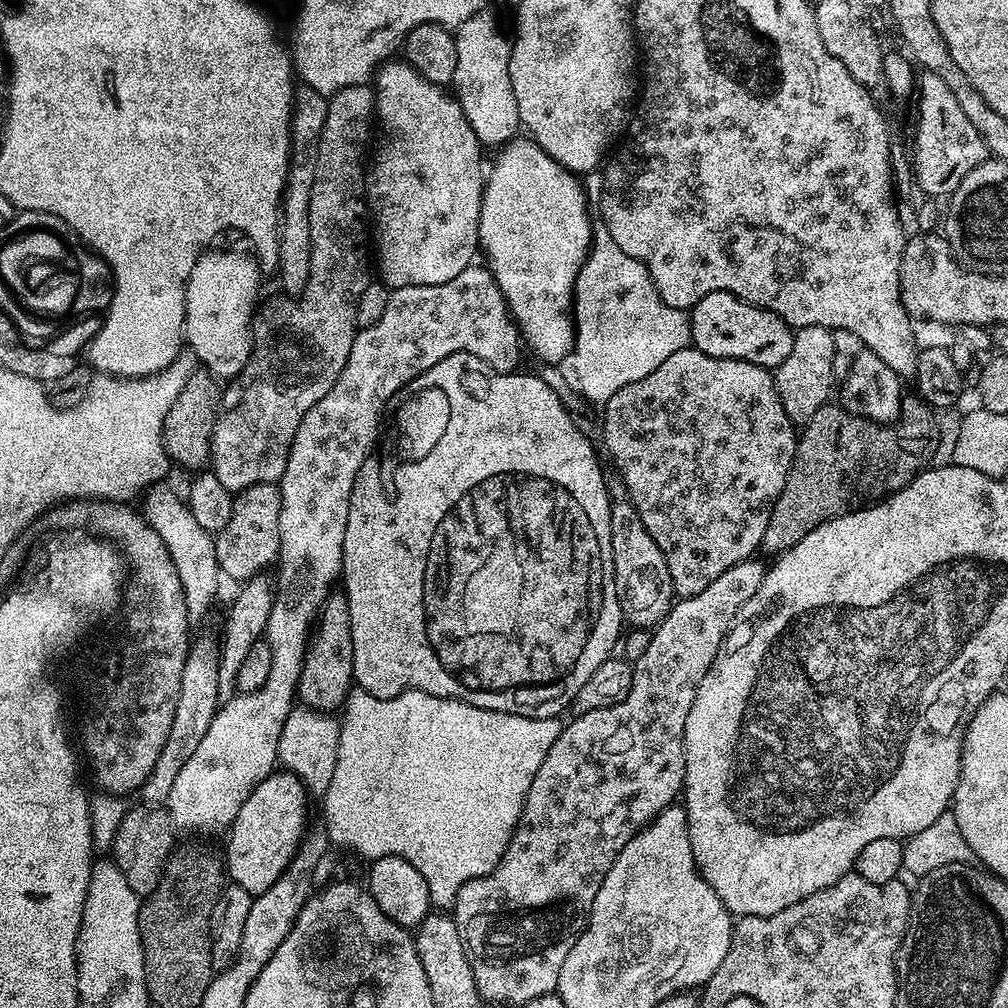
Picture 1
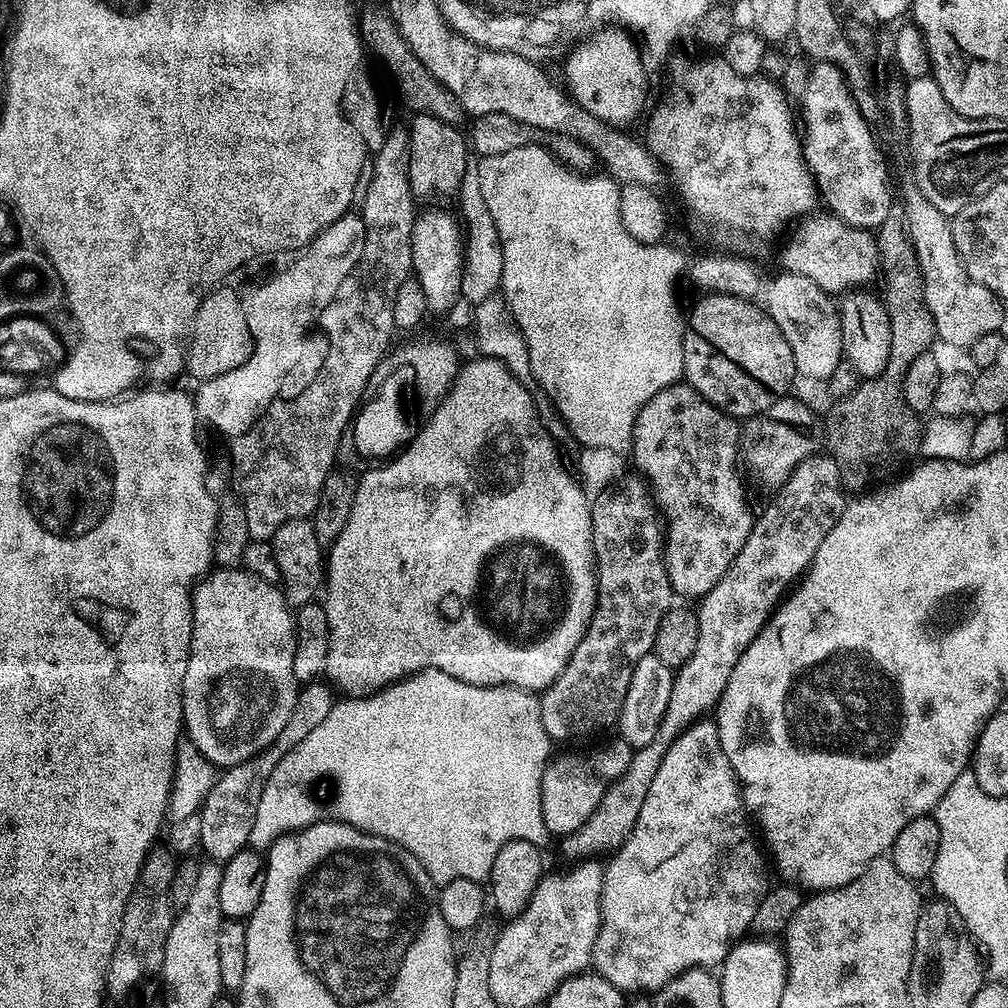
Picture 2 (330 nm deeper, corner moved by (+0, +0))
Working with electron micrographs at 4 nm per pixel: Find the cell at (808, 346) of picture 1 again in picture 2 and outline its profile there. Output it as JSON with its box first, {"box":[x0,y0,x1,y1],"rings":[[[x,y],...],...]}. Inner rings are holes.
{"box":[742,398,818,489],"rings":[[[797,398],[774,402],[770,410],[751,417],[742,428],[742,464],[747,475],[752,475],[764,488],[779,489],[792,471],[817,451],[818,420],[816,424],[815,419],[813,411]]]}

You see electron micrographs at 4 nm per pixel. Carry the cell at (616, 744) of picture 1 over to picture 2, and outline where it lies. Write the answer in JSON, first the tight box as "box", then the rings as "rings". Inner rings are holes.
{"box":[562,454,846,858],"rings":[[[813,454],[806,457],[792,471],[787,482],[780,485],[778,491],[773,495],[777,496],[773,498],[772,505],[761,516],[759,513],[755,517],[750,530],[750,538],[746,538],[746,546],[742,546],[742,550],[738,550],[738,558],[734,558],[734,562],[730,562],[726,574],[722,574],[722,578],[718,582],[718,586],[714,586],[714,590],[707,592],[699,601],[700,608],[695,609],[696,621],[698,622],[698,642],[694,646],[691,658],[680,668],[675,669],[672,677],[672,689],[670,690],[670,706],[666,706],[666,714],[662,718],[658,734],[647,746],[633,751],[628,769],[605,790],[597,808],[590,814],[585,824],[563,837],[562,842],[564,842],[566,855],[576,856],[572,858],[596,858],[601,855],[599,852],[611,853],[624,843],[624,839],[628,837],[626,825],[638,818],[638,810],[642,810],[642,802],[646,802],[646,790],[650,790],[650,782],[654,782],[654,774],[658,774],[658,766],[662,762],[666,750],[680,737],[685,728],[695,724],[705,714],[711,713],[719,704],[726,682],[730,678],[738,658],[746,650],[746,646],[750,646],[750,642],[763,630],[769,616],[781,603],[785,593],[793,587],[794,581],[808,571],[808,566],[818,550],[818,546],[822,544],[822,538],[826,538],[826,534],[830,534],[834,522],[842,514],[846,503],[846,489],[840,482],[840,467],[836,465],[836,461],[832,459],[831,455],[820,455]]]}

